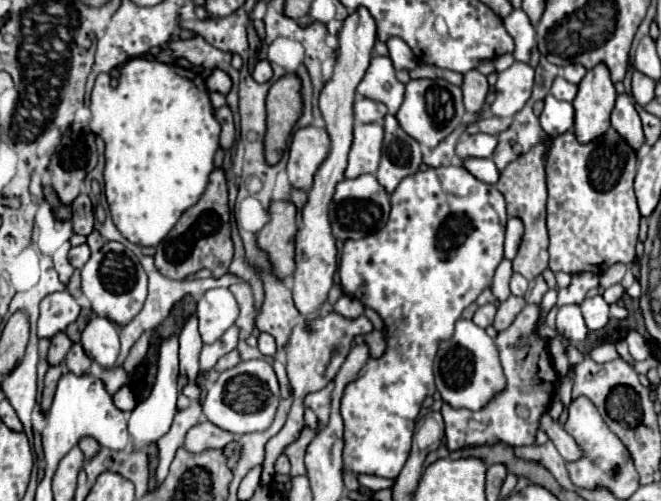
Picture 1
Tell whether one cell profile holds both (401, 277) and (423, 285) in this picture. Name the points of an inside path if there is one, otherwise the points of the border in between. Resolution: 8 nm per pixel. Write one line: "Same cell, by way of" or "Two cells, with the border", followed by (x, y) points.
Same cell, by way of (410, 280)

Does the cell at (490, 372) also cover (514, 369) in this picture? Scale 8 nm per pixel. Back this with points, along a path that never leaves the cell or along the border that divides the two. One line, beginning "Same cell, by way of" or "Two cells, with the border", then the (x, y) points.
Two cells, with the border (444, 404), (449, 404), (453, 409), (478, 411), (485, 407), (485, 405), (488, 405), (499, 393), (505, 392), (507, 386), (506, 377), (494, 339)

